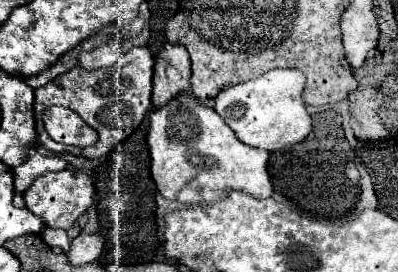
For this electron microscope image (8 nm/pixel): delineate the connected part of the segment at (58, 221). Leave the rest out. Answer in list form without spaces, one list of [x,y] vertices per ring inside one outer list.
[[[67,168],[67,170],[61,170],[61,172],[49,172],[49,174],[43,174],[43,176],[33,180],[29,190],[25,190],[23,200],[25,200],[25,206],[33,214],[41,216],[47,226],[69,230],[69,226],[91,206],[93,184],[91,184],[91,178],[85,172],[79,172],[79,170]]]

